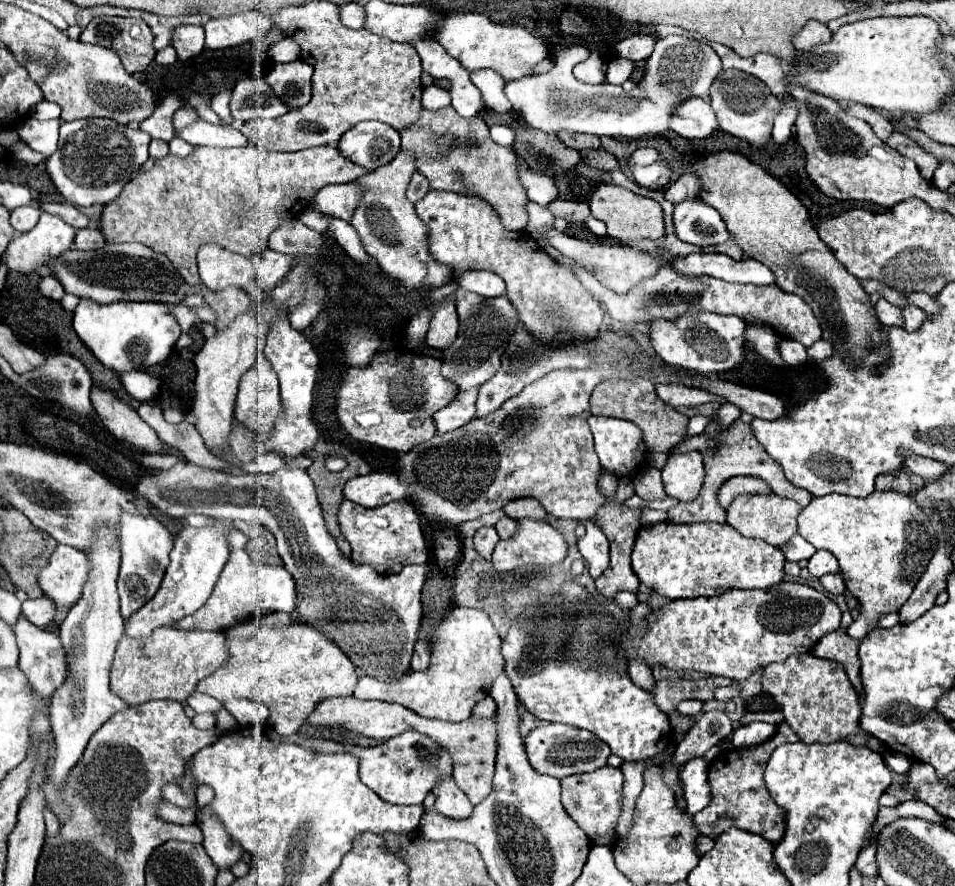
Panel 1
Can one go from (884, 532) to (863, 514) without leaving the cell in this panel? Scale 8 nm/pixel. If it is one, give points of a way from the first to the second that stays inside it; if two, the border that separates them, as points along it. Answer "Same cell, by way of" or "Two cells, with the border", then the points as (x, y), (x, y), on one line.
Same cell, by way of (870, 527)

